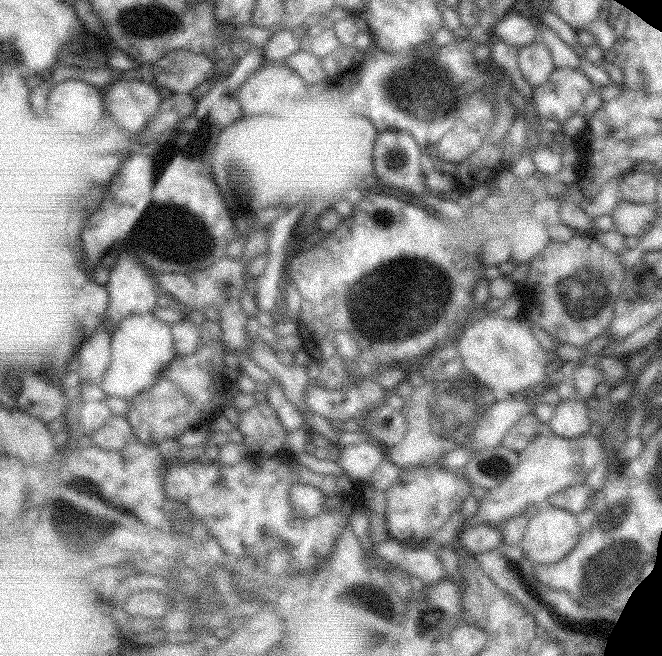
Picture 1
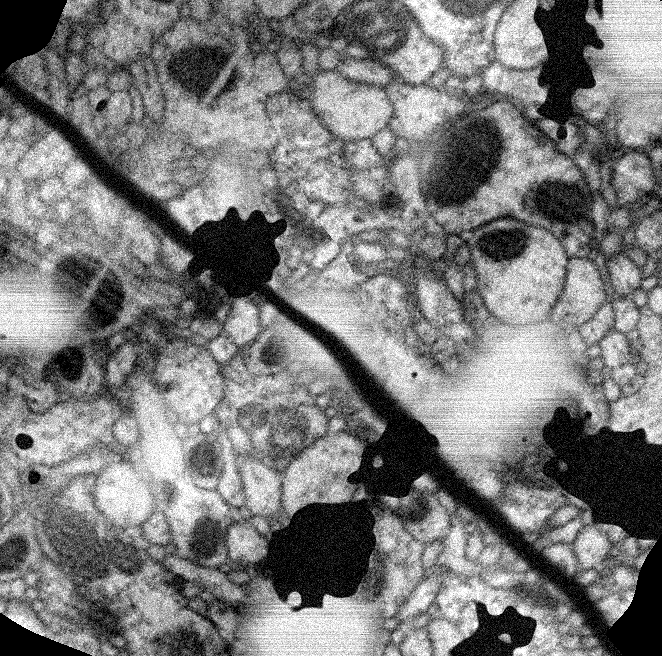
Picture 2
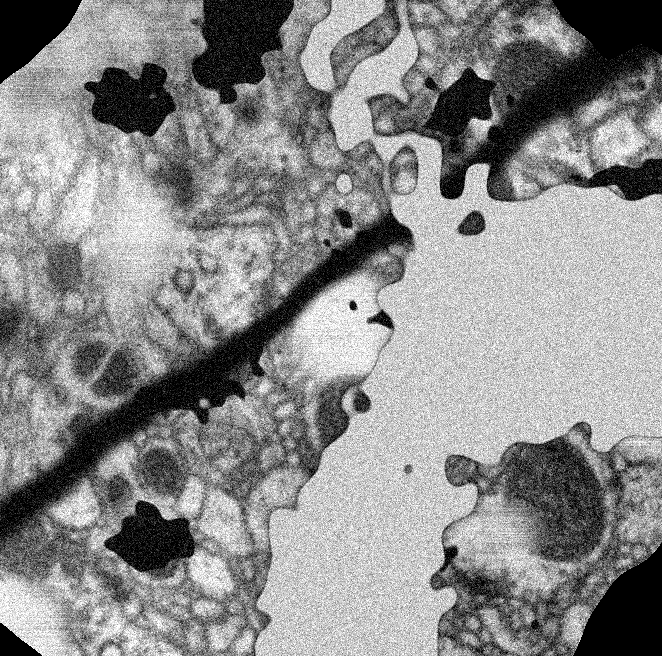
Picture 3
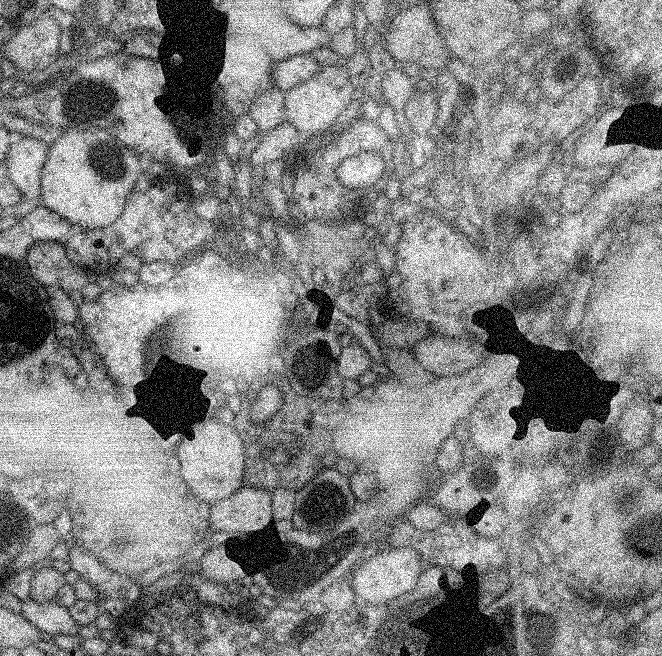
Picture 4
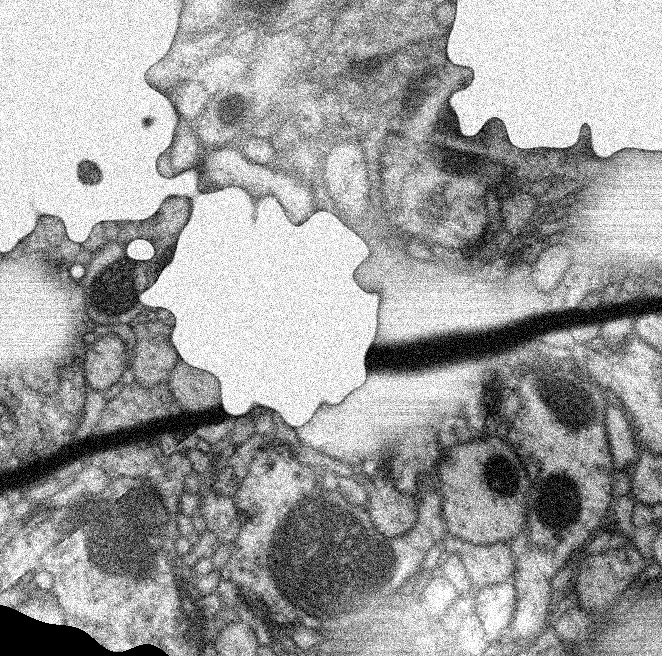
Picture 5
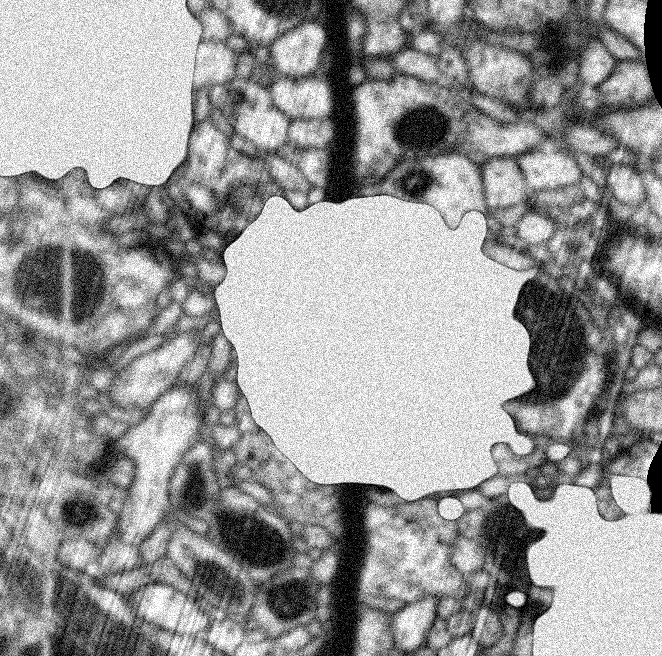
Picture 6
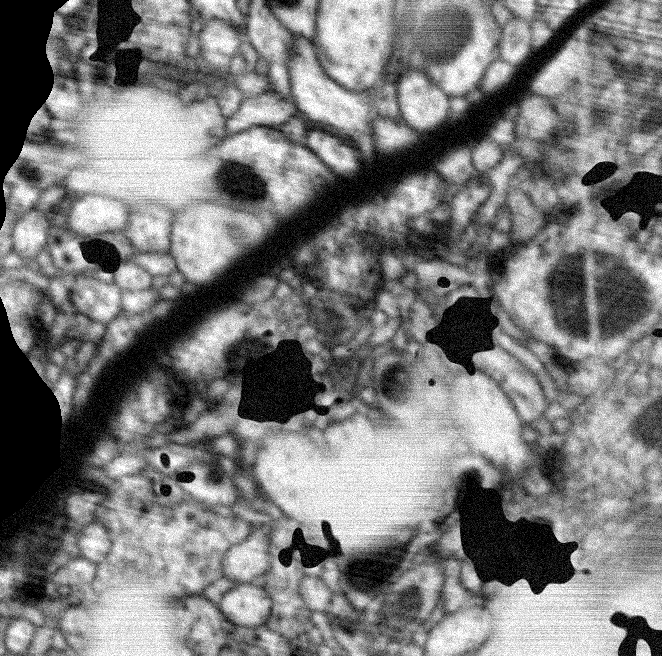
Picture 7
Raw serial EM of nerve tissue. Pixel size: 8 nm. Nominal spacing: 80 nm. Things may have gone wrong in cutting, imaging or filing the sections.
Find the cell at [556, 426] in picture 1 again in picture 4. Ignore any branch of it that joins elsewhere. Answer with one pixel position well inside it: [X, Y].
[221, 565]

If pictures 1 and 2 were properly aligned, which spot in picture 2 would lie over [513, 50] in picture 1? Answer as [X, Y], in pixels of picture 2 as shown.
[566, 546]

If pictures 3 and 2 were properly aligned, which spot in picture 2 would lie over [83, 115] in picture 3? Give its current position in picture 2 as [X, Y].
[50, 93]

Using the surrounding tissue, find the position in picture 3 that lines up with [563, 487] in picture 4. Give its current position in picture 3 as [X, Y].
[9, 387]

